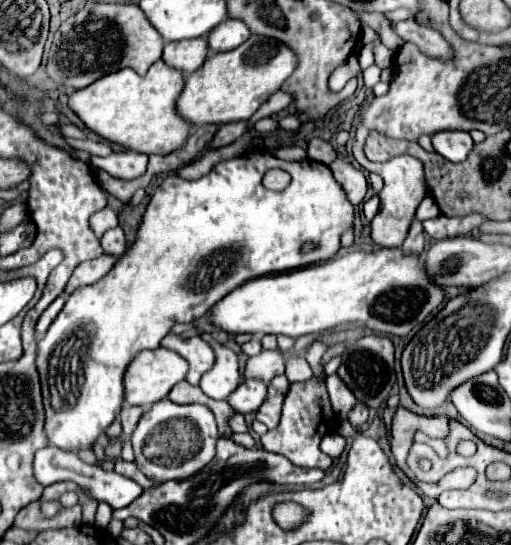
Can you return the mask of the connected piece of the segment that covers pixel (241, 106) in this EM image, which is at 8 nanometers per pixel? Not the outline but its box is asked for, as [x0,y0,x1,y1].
[176,35,298,125]

